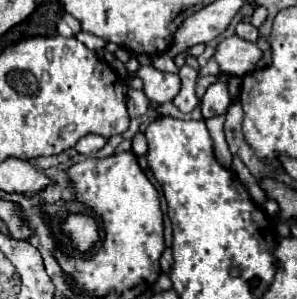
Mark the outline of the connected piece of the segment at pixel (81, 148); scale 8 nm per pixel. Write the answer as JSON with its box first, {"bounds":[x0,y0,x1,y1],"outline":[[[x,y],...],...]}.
{"bounds":[76,135,106,155],"outline":[[[88,135],[88,137],[82,137],[82,139],[76,143],[76,151],[82,153],[82,155],[90,155],[90,153],[96,153],[98,149],[102,149],[104,143],[106,143],[104,137]]]}

